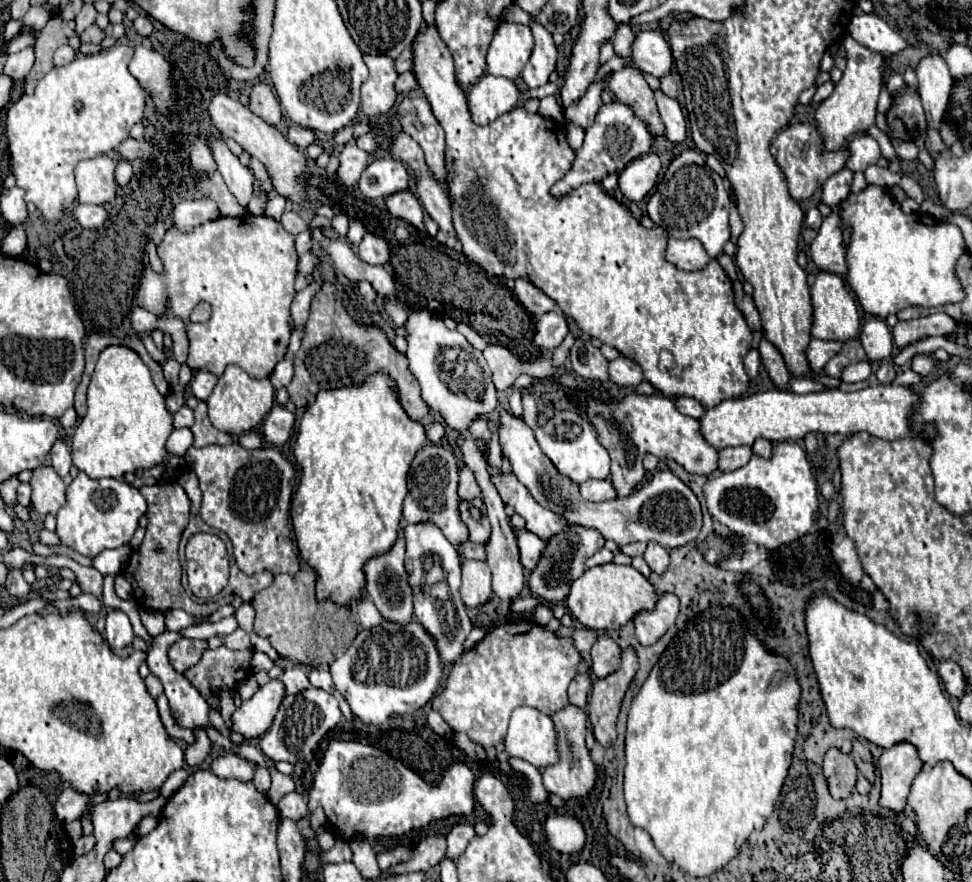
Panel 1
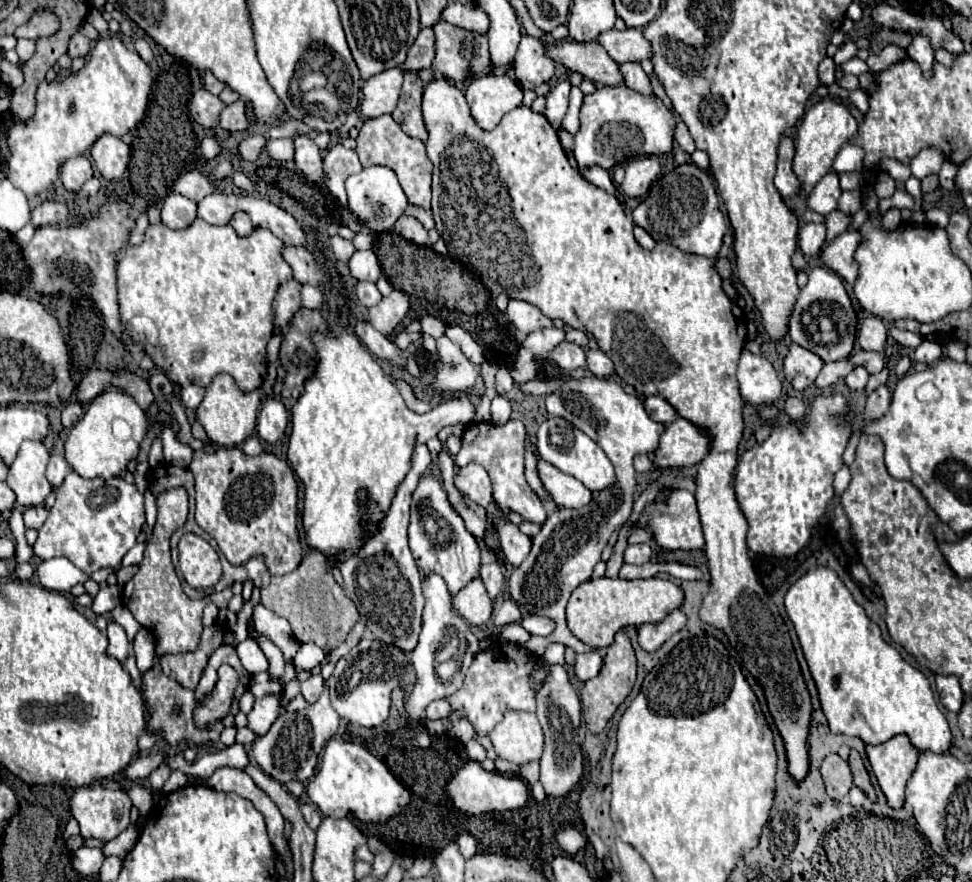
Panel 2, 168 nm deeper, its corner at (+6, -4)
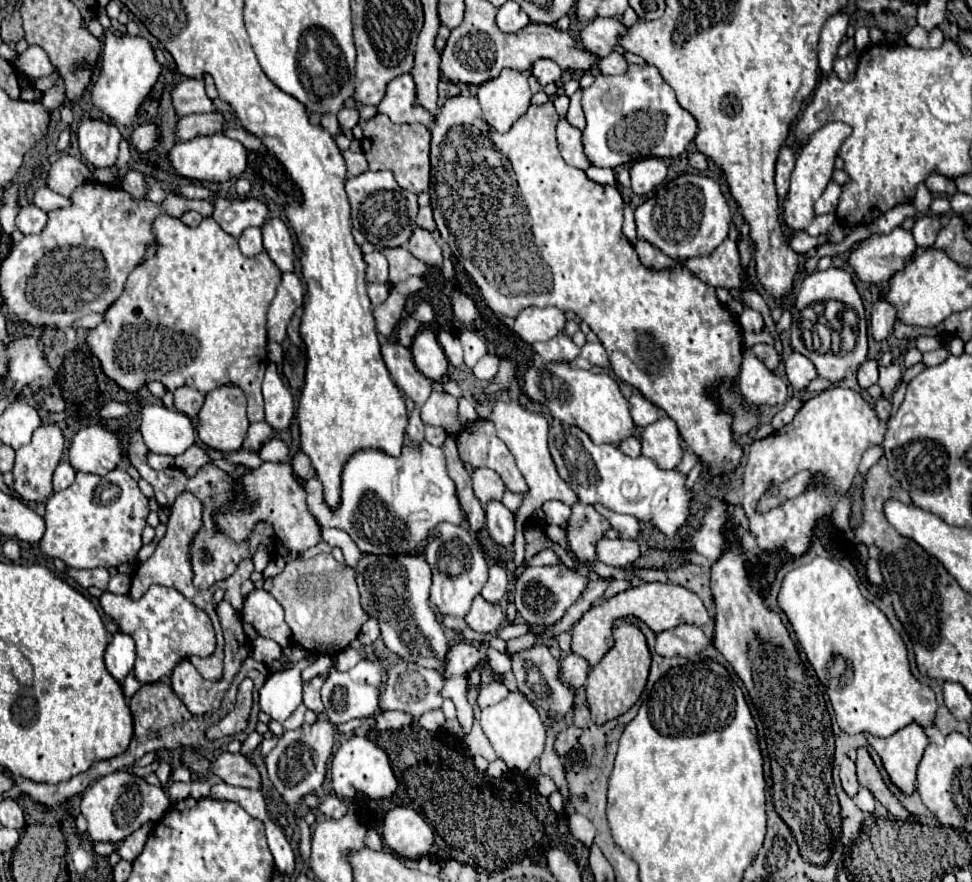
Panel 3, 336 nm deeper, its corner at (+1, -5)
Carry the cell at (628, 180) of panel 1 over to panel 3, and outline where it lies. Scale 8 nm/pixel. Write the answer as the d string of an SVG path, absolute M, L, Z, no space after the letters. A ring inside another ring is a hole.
M645 157L631 167L631 189L635 195L649 195L666 177L667 167L661 158Z

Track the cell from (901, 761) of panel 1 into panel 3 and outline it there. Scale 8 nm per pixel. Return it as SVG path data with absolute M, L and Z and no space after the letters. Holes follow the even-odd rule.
M913 721L903 729L895 731L891 737L875 737L869 733L865 737L869 745L879 753L891 781L905 795L911 795L915 791L917 765L929 743L925 729Z

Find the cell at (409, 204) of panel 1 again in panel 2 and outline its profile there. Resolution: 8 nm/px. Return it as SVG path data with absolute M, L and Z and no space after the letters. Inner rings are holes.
M402 214L396 224L394 230L398 234L402 234L402 238L410 240L410 242L418 242L418 246L428 246L428 232L424 230L424 226L418 222L418 218Z

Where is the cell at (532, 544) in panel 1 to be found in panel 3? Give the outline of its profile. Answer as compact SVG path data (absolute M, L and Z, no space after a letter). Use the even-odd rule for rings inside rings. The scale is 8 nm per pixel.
M489 501L485 505L485 527L499 545L513 543L515 517L501 501Z

